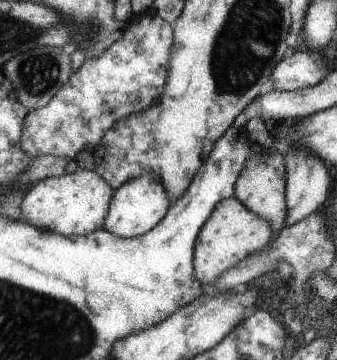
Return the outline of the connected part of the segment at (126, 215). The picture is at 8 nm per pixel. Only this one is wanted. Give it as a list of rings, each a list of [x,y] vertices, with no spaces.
[[[145,174],[120,186],[114,192],[104,228],[121,238],[143,236],[154,229],[166,217],[173,204],[160,180],[152,174]]]

